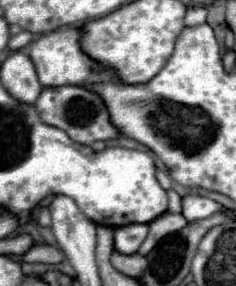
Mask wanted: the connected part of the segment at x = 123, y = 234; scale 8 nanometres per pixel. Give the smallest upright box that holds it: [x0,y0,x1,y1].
[115,225,147,255]

